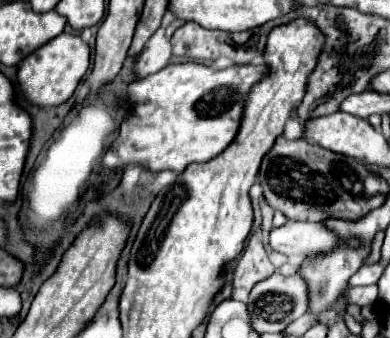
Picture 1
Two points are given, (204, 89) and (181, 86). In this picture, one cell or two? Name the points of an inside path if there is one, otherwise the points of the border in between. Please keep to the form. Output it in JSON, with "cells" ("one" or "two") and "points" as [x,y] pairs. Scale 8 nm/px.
{"cells":"one","points":[[192,88]]}

